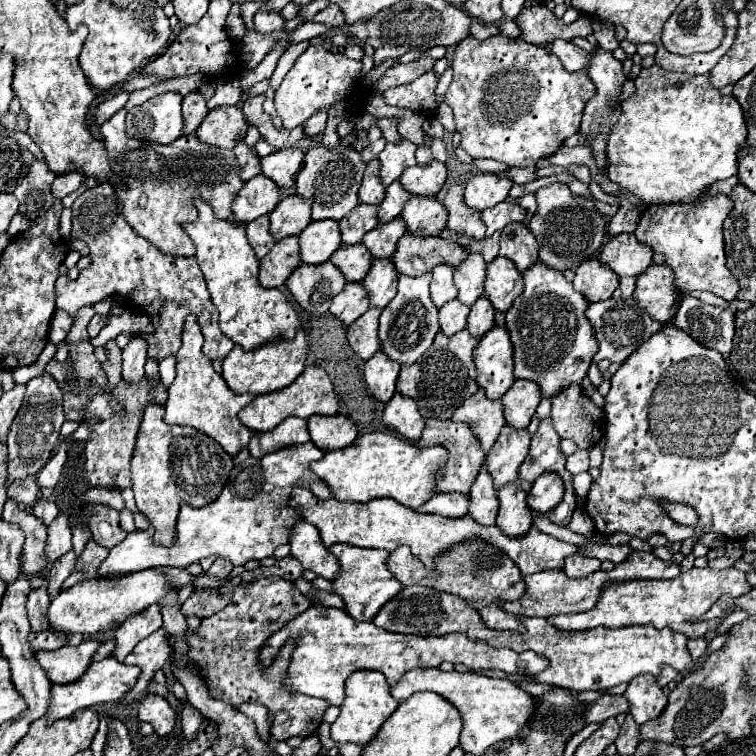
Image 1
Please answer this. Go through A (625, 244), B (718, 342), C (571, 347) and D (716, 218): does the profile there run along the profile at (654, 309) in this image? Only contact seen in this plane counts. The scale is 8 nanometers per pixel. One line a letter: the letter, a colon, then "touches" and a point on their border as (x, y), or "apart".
A: touches (644, 269)
B: touches (676, 311)
C: apart
D: touches (672, 277)

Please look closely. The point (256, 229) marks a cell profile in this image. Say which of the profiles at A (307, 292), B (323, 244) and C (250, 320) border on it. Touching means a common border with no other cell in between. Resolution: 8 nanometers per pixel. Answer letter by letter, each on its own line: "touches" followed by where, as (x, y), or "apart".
A: apart
B: apart
C: touches (249, 243)

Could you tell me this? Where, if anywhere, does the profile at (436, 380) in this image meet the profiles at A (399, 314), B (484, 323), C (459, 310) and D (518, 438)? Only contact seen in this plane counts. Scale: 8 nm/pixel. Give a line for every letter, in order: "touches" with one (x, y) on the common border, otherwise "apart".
A: touches (424, 353)
B: touches (471, 334)
C: touches (451, 335)
D: apart

